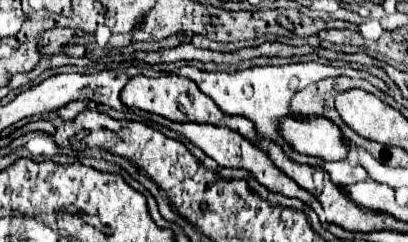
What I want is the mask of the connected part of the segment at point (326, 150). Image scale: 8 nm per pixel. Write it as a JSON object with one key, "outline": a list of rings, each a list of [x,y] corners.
{"outline":[[[323,117],[281,119],[281,133],[299,153],[323,157],[325,161],[347,157],[347,145],[343,143],[341,131]]]}

